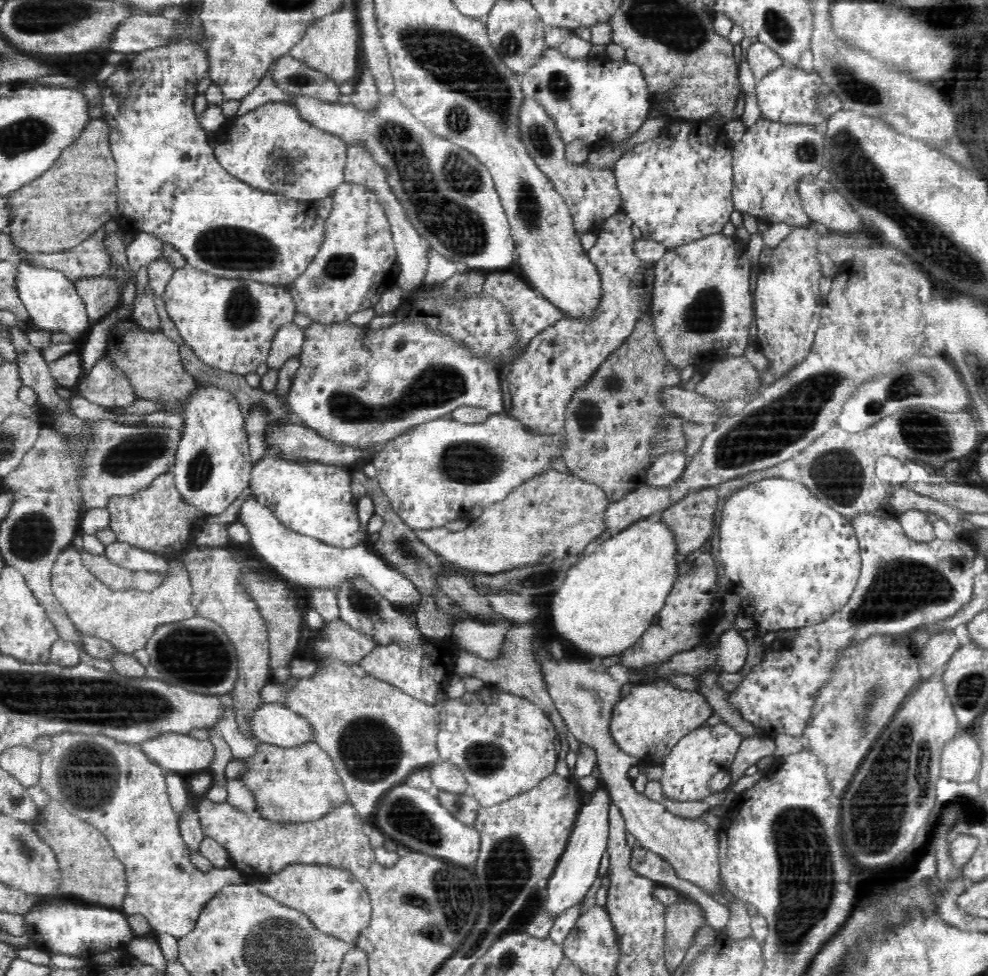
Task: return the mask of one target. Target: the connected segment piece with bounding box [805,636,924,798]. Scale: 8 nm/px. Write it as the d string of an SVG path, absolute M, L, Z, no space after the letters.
M909 636L873 638L861 648L849 650L832 684L818 697L818 706L814 709L813 721L805 730L805 738L809 741L809 748L825 763L830 786L834 786L834 794L838 794L838 798L842 798L844 792L852 785L860 764L868 758L872 746L885 732L889 722L897 716L906 697L924 681L919 672L921 649Z

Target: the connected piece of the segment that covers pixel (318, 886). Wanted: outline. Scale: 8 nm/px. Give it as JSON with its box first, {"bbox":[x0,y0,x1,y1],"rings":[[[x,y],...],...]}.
{"bbox":[252,865,373,946],"rings":[[[294,865],[277,876],[263,876],[252,881],[260,891],[284,906],[310,919],[318,932],[350,946],[360,946],[365,930],[373,922],[373,902],[362,885],[350,873],[318,866]]]}

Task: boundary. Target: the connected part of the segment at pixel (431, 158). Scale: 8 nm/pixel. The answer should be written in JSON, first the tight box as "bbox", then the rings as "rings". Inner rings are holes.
{"bbox":[284,94,515,269],"rings":[[[288,94],[284,103],[296,109],[297,116],[308,126],[328,134],[341,136],[346,143],[363,140],[368,151],[374,155],[378,164],[388,173],[388,182],[393,193],[398,197],[412,225],[420,233],[420,237],[427,240],[431,248],[442,256],[453,258],[467,264],[470,269],[502,268],[512,264],[515,244],[512,238],[512,228],[507,217],[505,207],[502,206],[501,196],[494,184],[493,175],[472,152],[464,150],[463,146],[452,144],[450,139],[434,135],[430,130],[417,122],[398,100],[383,98],[378,112],[367,118],[362,112],[350,105],[322,101],[314,96]]]}

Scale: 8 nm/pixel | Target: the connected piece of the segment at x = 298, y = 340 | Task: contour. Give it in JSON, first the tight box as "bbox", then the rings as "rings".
{"bbox":[266,323,305,374],"rings":[[[295,323],[281,328],[281,332],[274,337],[273,348],[266,364],[270,372],[280,374],[289,360],[298,359],[299,354],[302,354],[305,338],[305,329],[301,329]]]}

